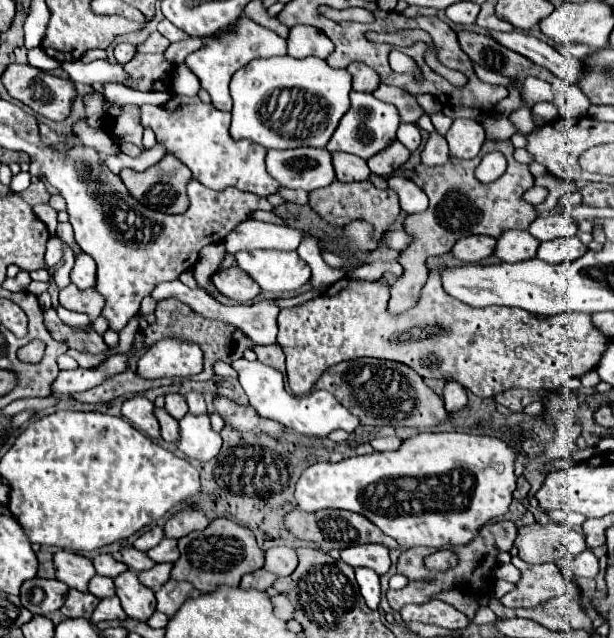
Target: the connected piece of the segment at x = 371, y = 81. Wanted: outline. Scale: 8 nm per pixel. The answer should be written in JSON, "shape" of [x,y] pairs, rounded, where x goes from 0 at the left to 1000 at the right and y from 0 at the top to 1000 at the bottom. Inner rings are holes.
{"shape":[[[577,97],[564,110],[573,116],[573,138],[583,144],[609,144],[619,135],[616,113],[590,97]]]}

